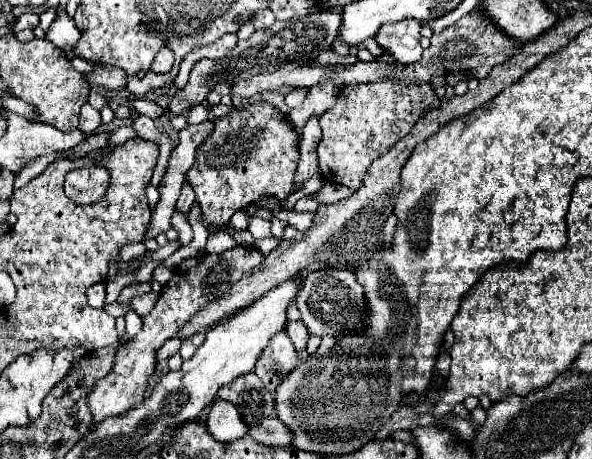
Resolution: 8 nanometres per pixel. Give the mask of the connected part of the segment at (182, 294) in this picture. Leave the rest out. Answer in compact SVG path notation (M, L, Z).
M235 247L221 255L197 255L191 259L185 259L181 265L173 269L173 277L163 287L159 301L155 303L153 311L143 319L143 329L129 339L127 343L119 345L113 369L107 377L99 379L93 391L89 393L89 405L93 413L93 423L115 415L123 415L131 405L139 403L145 395L149 377L155 373L157 365L157 349L171 337L175 337L183 325L195 317L197 311L201 311L207 303L219 299L225 295L233 283L237 283L243 275L247 275L251 269L255 269L265 259L265 253L261 253L255 247Z

